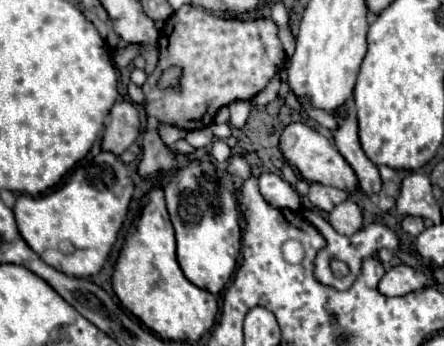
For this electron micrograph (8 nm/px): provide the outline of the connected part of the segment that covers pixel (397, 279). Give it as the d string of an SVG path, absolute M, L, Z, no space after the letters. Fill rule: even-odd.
M396 265L386 271L386 275L380 279L378 289L382 295L398 297L422 289L424 285L426 285L426 277L422 271L416 271L408 265Z

